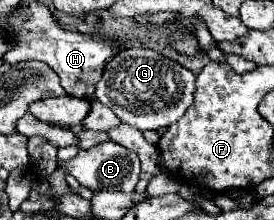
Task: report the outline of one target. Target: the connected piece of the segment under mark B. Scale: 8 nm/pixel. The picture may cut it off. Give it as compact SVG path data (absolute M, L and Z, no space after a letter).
M103 142L91 150L79 150L75 158L63 164L65 172L75 176L81 186L89 188L91 192L125 192L131 194L135 190L135 184L139 180L141 164L135 152L115 144L115 142Z

